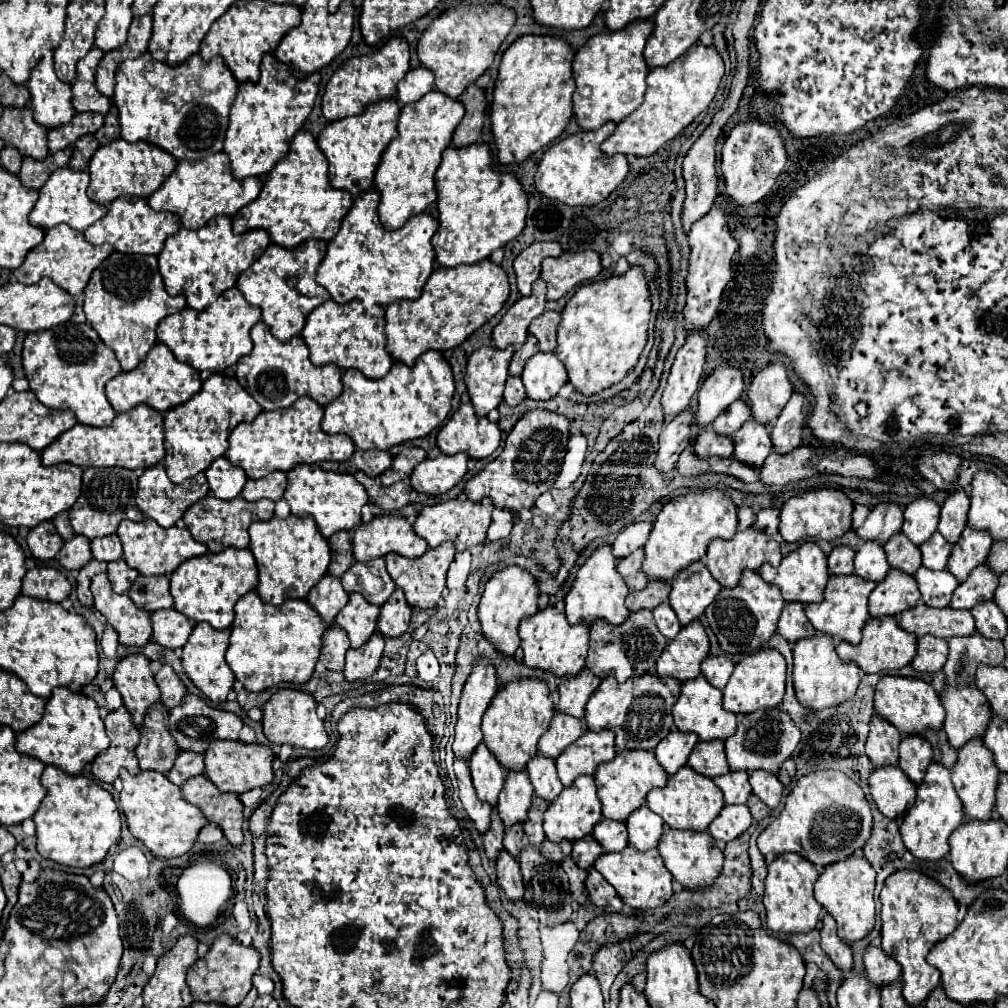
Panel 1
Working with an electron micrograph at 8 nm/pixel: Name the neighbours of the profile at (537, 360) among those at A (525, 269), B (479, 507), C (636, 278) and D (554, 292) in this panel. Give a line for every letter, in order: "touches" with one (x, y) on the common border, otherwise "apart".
A: apart
B: apart
C: touches (563, 365)
D: apart

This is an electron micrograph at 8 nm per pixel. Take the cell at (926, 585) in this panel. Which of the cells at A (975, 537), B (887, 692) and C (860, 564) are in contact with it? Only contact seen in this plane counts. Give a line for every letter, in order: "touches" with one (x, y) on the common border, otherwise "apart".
A: touches (953, 574)
B: apart
C: apart

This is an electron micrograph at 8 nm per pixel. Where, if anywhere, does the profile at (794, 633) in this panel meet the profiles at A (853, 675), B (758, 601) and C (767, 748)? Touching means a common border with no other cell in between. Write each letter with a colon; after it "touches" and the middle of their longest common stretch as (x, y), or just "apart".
A: touches (804, 637)
B: touches (779, 616)
C: apart

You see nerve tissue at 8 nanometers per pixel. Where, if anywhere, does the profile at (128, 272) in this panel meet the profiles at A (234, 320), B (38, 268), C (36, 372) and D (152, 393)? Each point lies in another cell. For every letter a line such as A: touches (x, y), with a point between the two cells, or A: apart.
A: touches (164, 318)
B: touches (95, 268)
C: touches (105, 344)
D: touches (141, 361)

